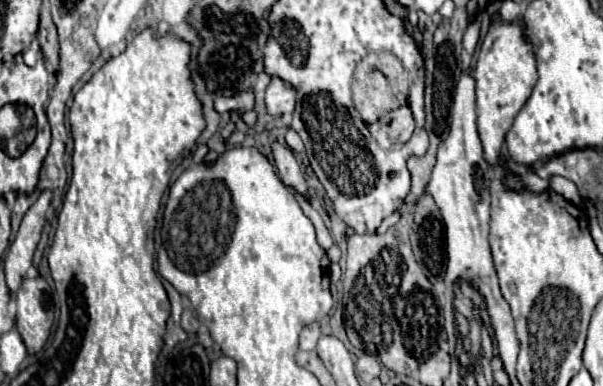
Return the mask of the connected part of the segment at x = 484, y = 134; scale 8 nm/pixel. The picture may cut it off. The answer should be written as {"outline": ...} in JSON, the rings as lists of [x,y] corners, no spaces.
{"outline":[[[499,21],[491,25],[487,37],[483,39],[473,75],[477,81],[477,127],[485,161],[497,167],[501,163],[501,145],[505,143],[505,135],[511,129],[521,107],[527,103],[533,85],[537,83],[535,57],[531,43],[523,35],[521,23]]]}

